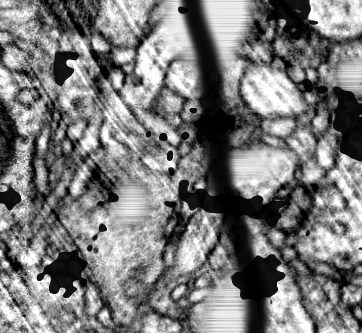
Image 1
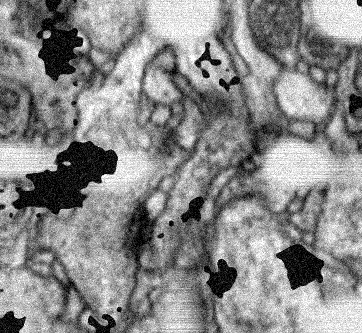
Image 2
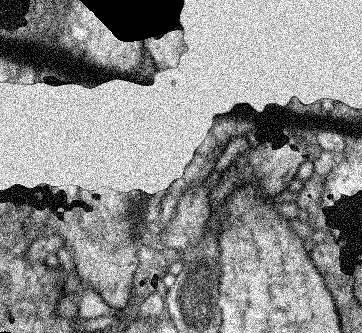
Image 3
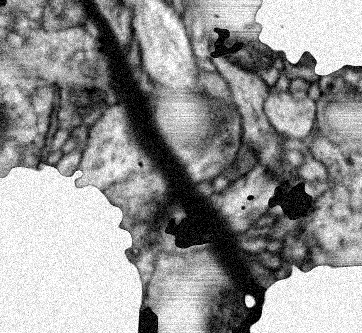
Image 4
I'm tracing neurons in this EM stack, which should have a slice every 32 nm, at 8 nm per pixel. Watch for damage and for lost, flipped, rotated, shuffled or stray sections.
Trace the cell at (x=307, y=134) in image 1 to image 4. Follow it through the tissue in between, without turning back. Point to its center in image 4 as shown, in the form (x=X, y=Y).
(x=314, y=171)

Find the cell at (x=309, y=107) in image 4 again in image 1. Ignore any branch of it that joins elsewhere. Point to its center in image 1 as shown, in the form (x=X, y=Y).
(x=270, y=94)

